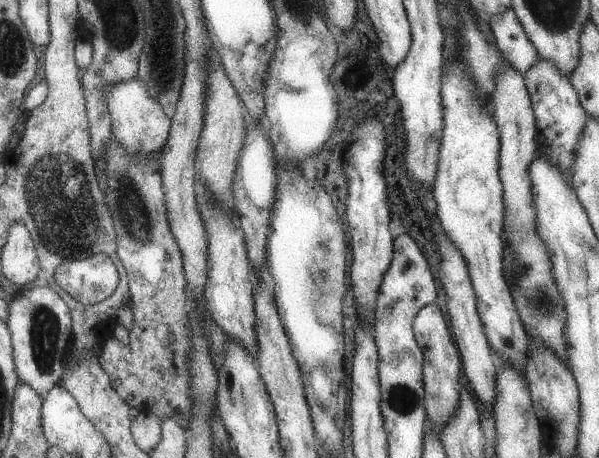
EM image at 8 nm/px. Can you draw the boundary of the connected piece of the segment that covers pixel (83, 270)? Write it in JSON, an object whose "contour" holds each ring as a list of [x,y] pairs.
{"contour":[[[97,253],[60,264],[54,270],[54,281],[73,301],[82,305],[96,305],[113,294],[119,277],[110,258]]]}

